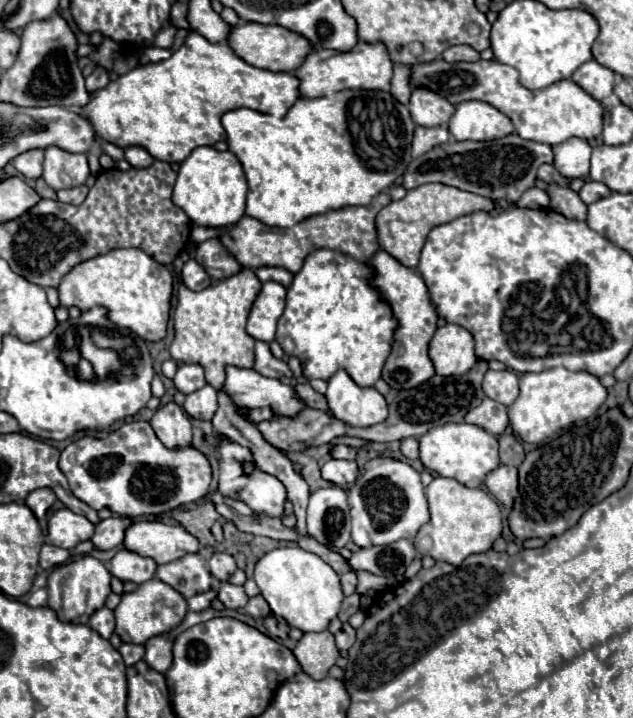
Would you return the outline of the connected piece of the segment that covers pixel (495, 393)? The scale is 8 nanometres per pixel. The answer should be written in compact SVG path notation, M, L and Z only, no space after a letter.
M512 369L488 371L482 389L490 399L508 407L518 399L518 375Z

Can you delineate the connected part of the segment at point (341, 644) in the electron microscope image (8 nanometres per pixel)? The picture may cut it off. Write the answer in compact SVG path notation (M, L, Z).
M344 623L342 629L336 633L336 645L338 645L338 649L346 651L346 649L352 647L354 641L356 641L356 631L348 623Z

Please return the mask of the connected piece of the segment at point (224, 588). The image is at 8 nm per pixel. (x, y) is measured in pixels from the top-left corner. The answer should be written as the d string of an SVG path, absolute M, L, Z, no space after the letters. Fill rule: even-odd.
M218 583L218 599L228 609L240 609L246 605L248 595L244 593L244 587L232 585L232 583Z

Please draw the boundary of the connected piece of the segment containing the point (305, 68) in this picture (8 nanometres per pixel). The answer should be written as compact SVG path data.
M358 41L350 51L312 51L294 75L300 79L300 91L308 99L324 97L328 93L344 89L380 89L390 91L394 63L388 59L388 49L384 43L364 43Z

